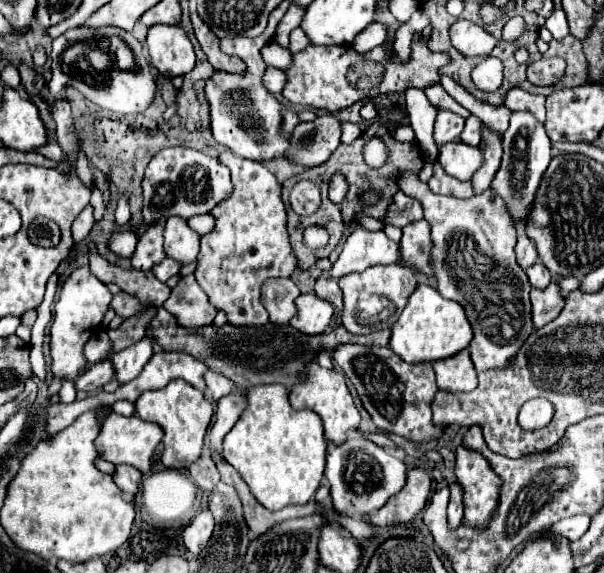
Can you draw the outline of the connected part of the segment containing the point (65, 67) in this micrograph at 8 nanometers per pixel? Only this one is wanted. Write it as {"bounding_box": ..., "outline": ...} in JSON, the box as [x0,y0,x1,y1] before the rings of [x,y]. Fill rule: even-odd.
{"bounding_box":[49,27,159,115],"outline":[[[75,27],[65,31],[63,35],[59,35],[57,39],[53,39],[53,51],[51,51],[51,71],[53,77],[49,81],[49,93],[55,97],[61,87],[75,87],[77,91],[81,91],[91,103],[99,105],[101,109],[107,109],[111,113],[117,115],[137,115],[143,113],[155,99],[159,87],[157,87],[157,75],[153,73],[145,53],[143,53],[143,45],[127,31],[121,31],[117,27],[101,27],[97,31],[87,29],[87,27]],[[105,37],[121,37],[131,51],[135,53],[135,61],[139,65],[139,71],[121,71],[115,65],[115,59],[103,51],[99,47],[99,41]]]}

